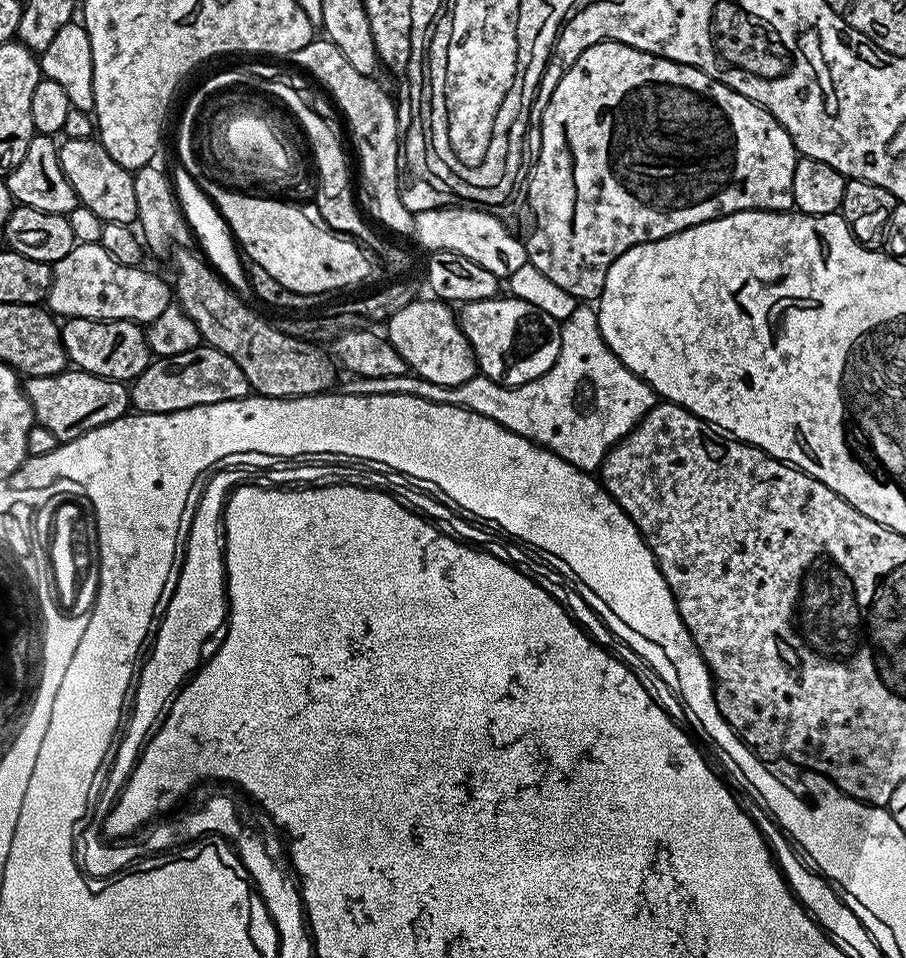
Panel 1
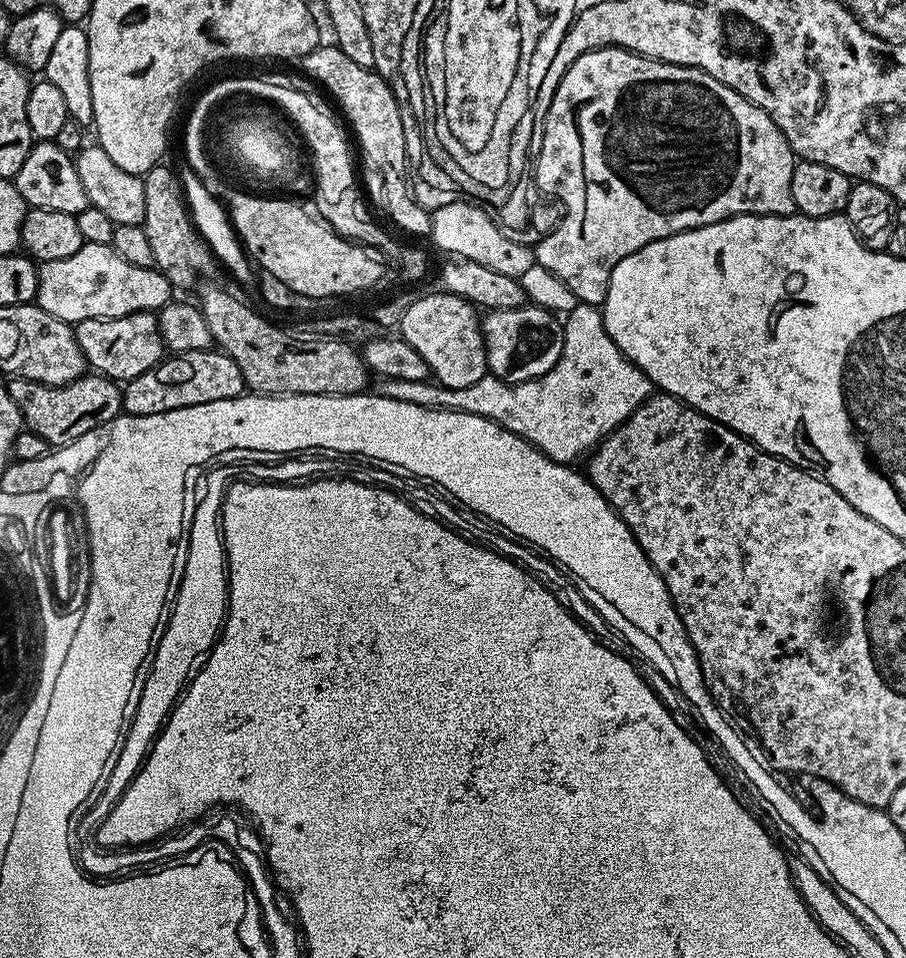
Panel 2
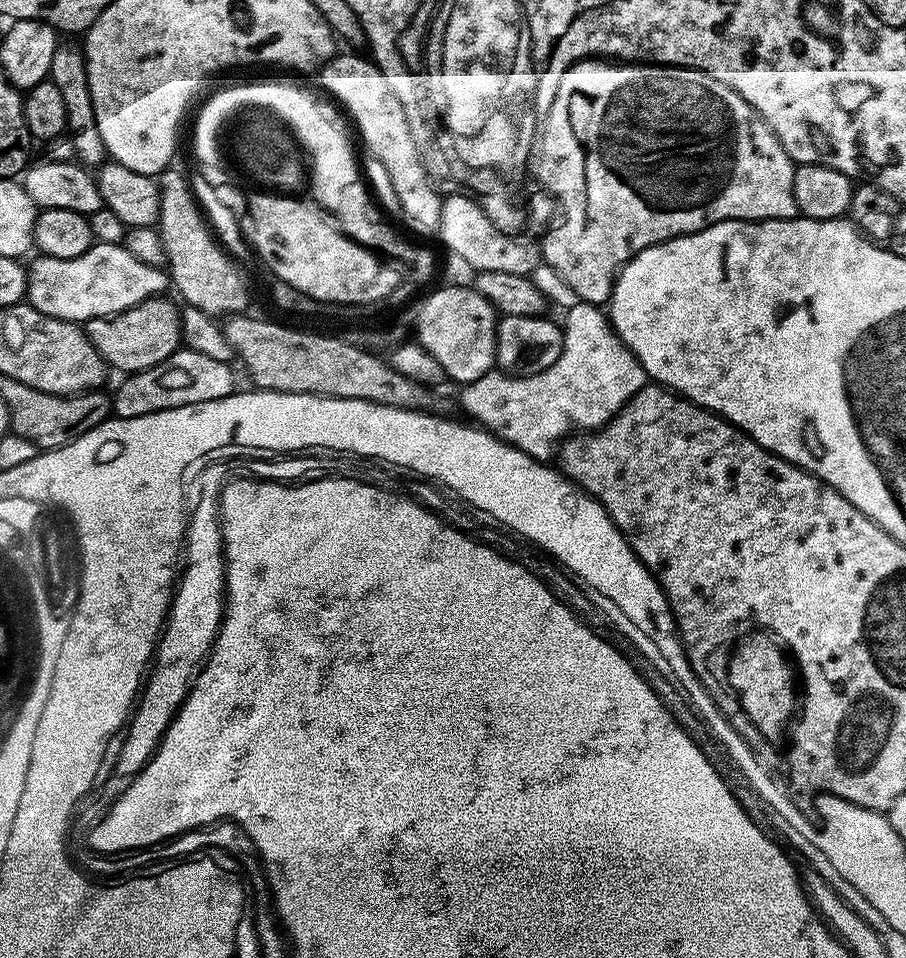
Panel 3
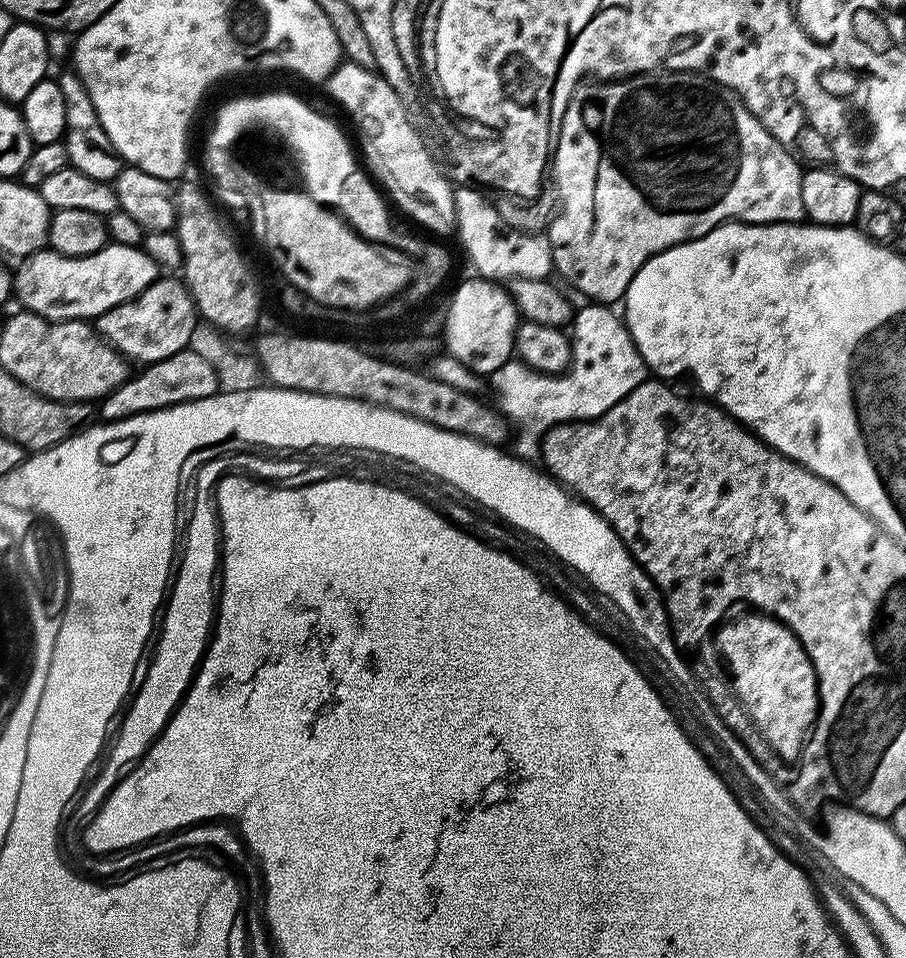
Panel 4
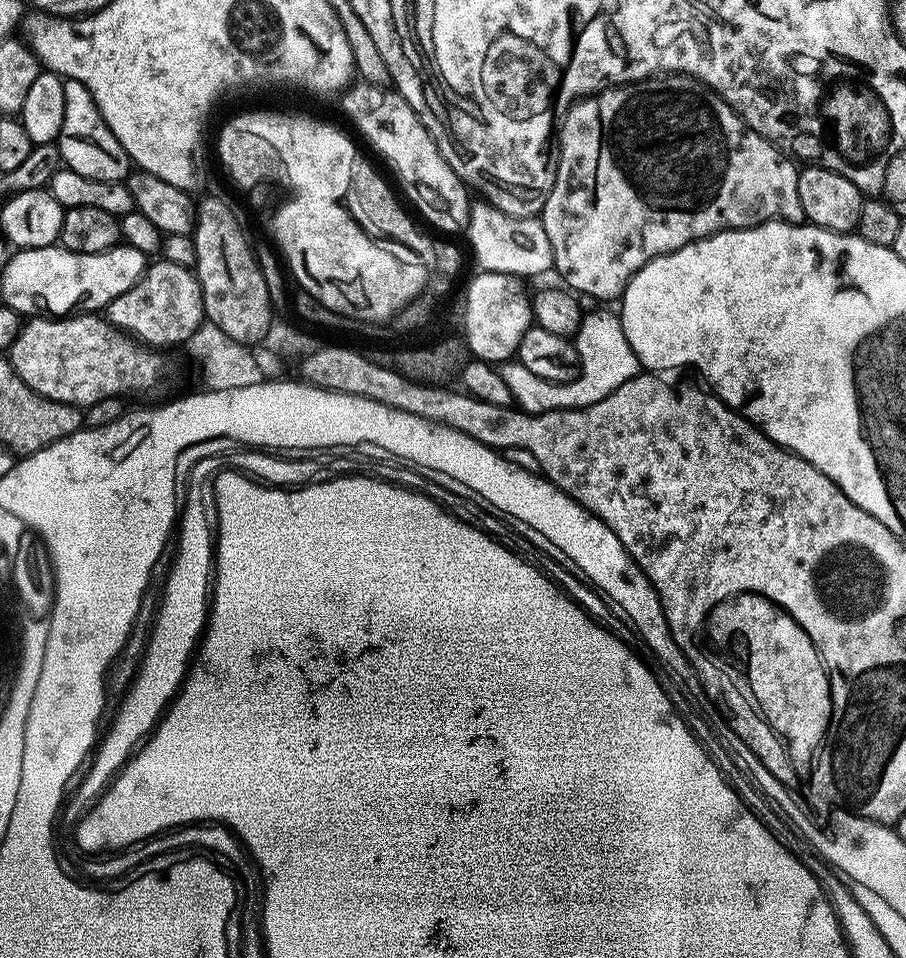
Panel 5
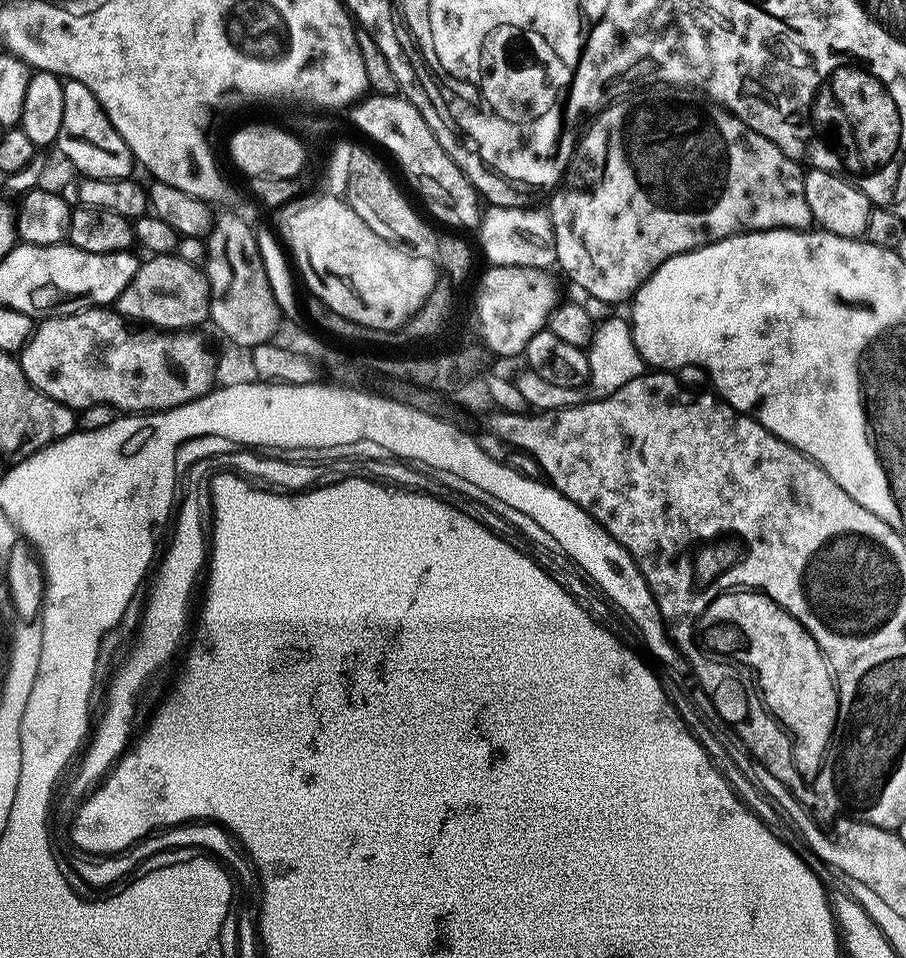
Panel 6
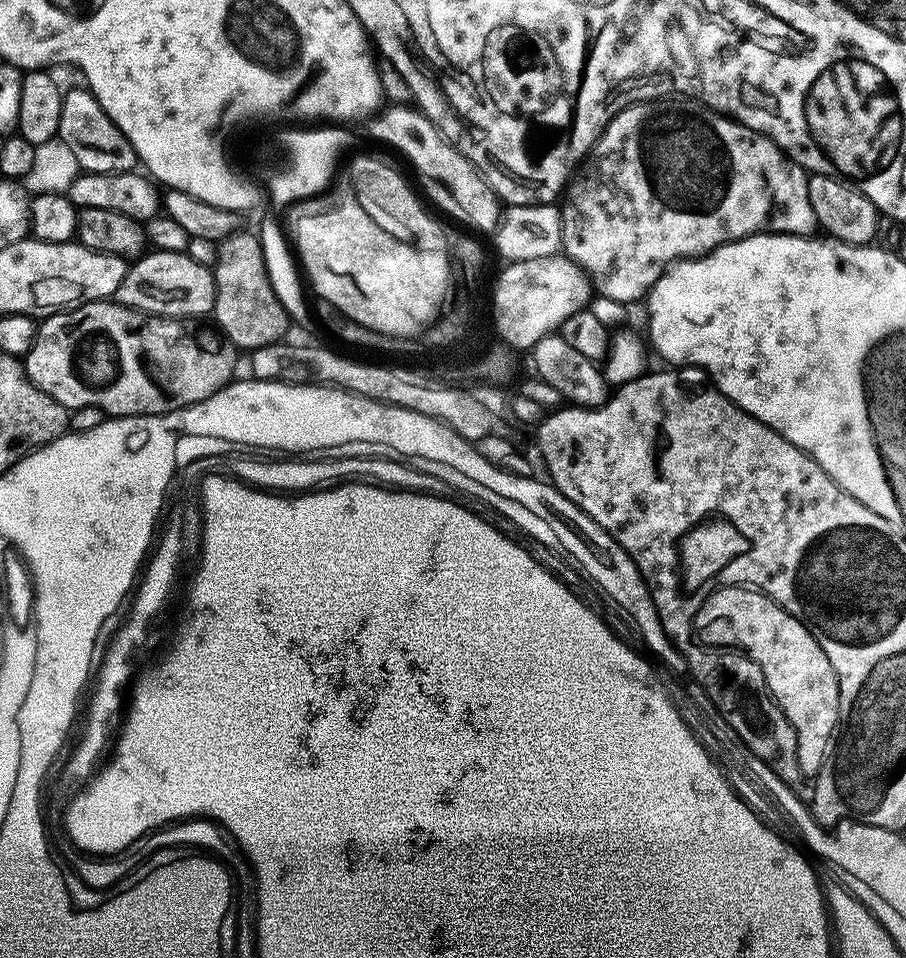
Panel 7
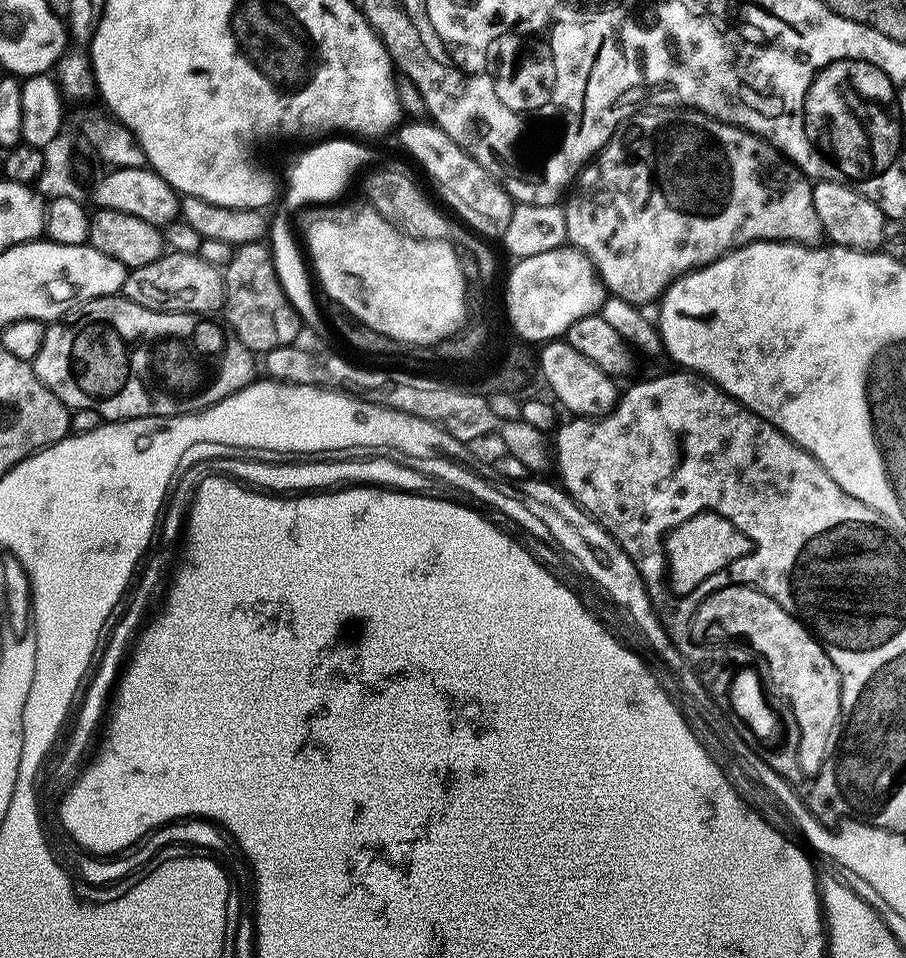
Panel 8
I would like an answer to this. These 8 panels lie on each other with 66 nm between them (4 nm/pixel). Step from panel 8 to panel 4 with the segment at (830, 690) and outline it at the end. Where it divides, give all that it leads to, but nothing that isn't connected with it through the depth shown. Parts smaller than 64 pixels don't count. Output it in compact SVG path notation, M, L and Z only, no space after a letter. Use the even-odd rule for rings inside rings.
M767 616L765 620L762 620L762 618L746 618L746 620L740 620L740 622L732 624L732 626L728 626L728 628L720 634L720 642L722 642L722 646L724 646L724 650L726 650L728 656L734 654L732 660L736 660L736 664L738 664L738 688L740 688L740 694L744 696L744 700L746 700L749 708L748 714L752 721L754 721L756 728L762 733L763 737L770 742L770 746L775 748L775 752L778 753L783 762L787 764L797 763L803 755L803 747L806 743L807 736L815 725L816 718L819 716L819 684L816 680L816 671L813 669L812 660L806 654L800 640L778 619Z

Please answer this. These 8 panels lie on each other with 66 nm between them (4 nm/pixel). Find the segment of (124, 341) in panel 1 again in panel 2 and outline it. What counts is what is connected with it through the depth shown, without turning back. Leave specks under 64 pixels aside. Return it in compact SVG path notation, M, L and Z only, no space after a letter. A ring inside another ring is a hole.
M135 312L113 320L90 318L74 326L76 341L84 355L85 365L93 373L109 376L117 382L127 382L146 374L154 365L165 359L166 347L159 330L157 313Z

